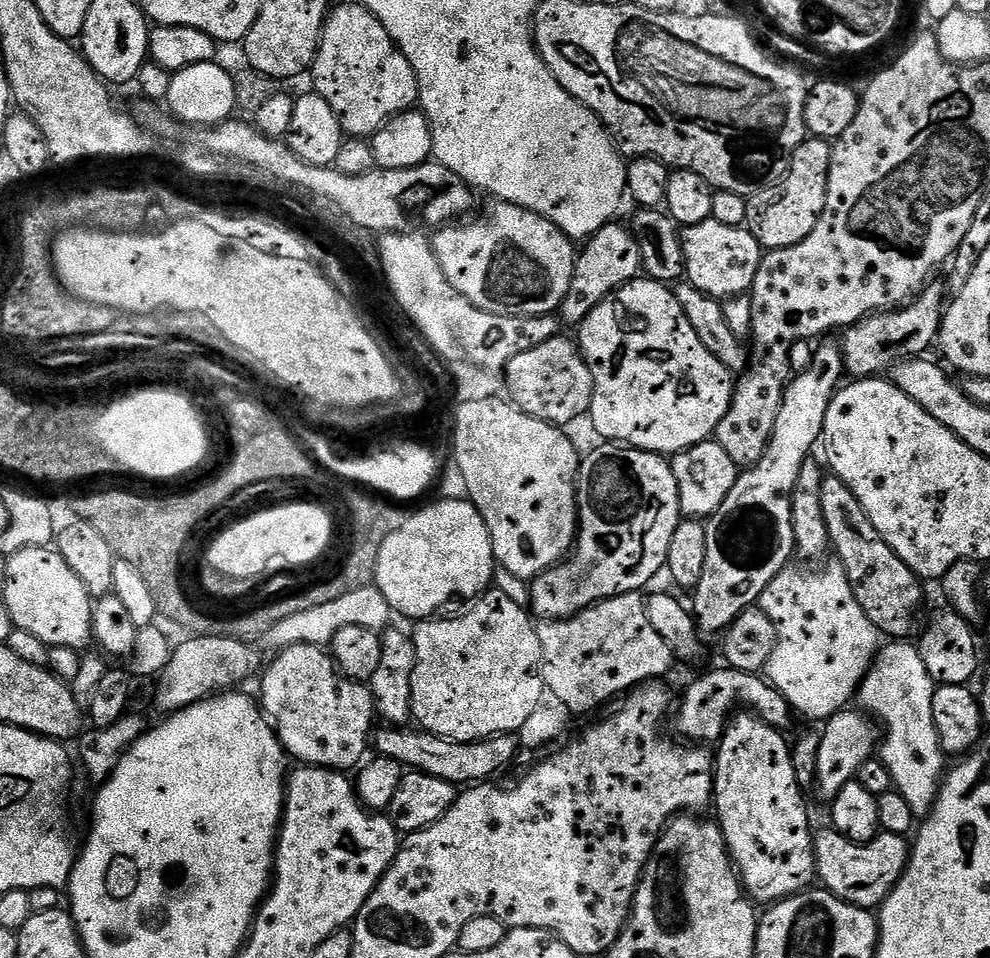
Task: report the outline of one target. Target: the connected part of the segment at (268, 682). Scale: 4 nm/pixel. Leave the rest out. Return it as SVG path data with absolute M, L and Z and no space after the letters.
M295 644L283 648L271 659L272 665L265 670L264 677L260 680L258 704L272 727L276 729L276 736L285 753L291 759L293 756L294 759L300 760L296 762L304 766L355 769L365 759L364 751L369 751L370 748L370 724L374 721L372 691L363 683L341 676L329 653L318 644Z

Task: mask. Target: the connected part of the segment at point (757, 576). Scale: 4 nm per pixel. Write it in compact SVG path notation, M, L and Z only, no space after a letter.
M839 343L819 345L810 366L789 379L788 387L784 390L782 406L778 410L778 422L774 422L772 437L766 446L766 454L754 467L743 469L737 475L730 494L726 494L726 502L718 506L715 514L707 517L706 566L694 590L693 596L696 597L693 598L692 604L690 603L696 627L703 635L705 632L706 635L715 637L723 633L724 629L730 627L747 608L753 607L759 601L772 579L789 567L791 560L788 559L793 559L796 546L792 530L792 492L796 489L798 474L804 461L813 455L812 447L815 444L817 447L821 443L828 403L836 395L845 376L841 345Z

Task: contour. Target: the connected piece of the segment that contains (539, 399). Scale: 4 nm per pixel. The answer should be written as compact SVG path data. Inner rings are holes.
M557 334L554 339L542 342L542 346L534 346L534 350L526 350L526 354L518 354L518 358L510 358L510 362L502 369L503 376L504 384L508 387L507 399L534 418L545 420L548 424L568 426L571 420L589 415L594 382L575 339L563 340L563 335Z

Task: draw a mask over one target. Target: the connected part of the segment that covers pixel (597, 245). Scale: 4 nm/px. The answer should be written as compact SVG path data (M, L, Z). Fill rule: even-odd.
M613 222L602 226L595 236L583 245L582 251L577 255L574 274L570 282L570 290L561 302L558 316L565 325L578 326L612 292L616 292L623 284L637 279L642 272L642 257L638 242L632 237L631 227Z

